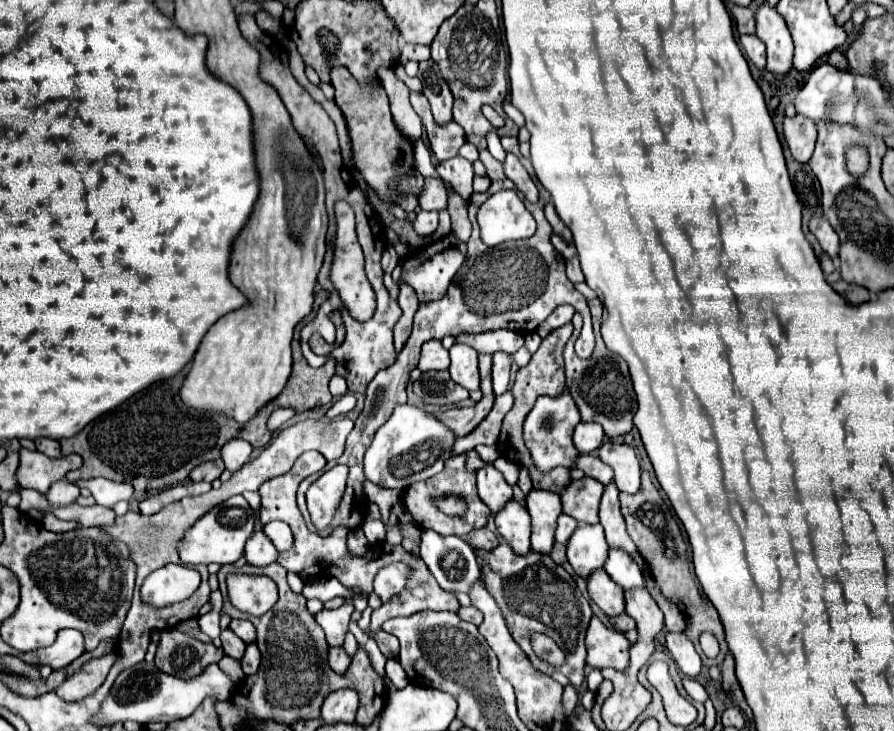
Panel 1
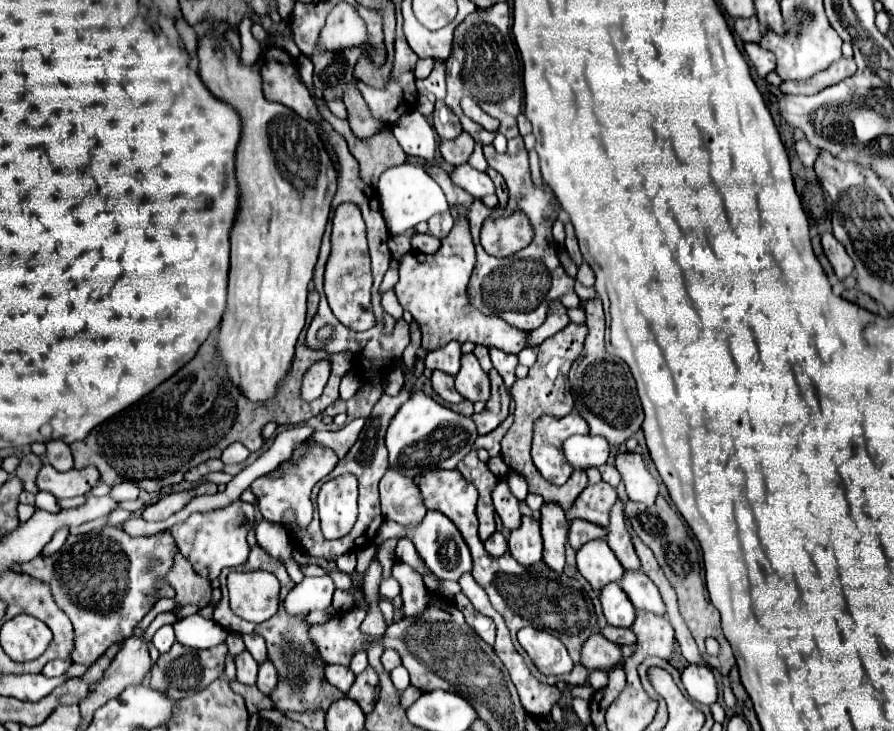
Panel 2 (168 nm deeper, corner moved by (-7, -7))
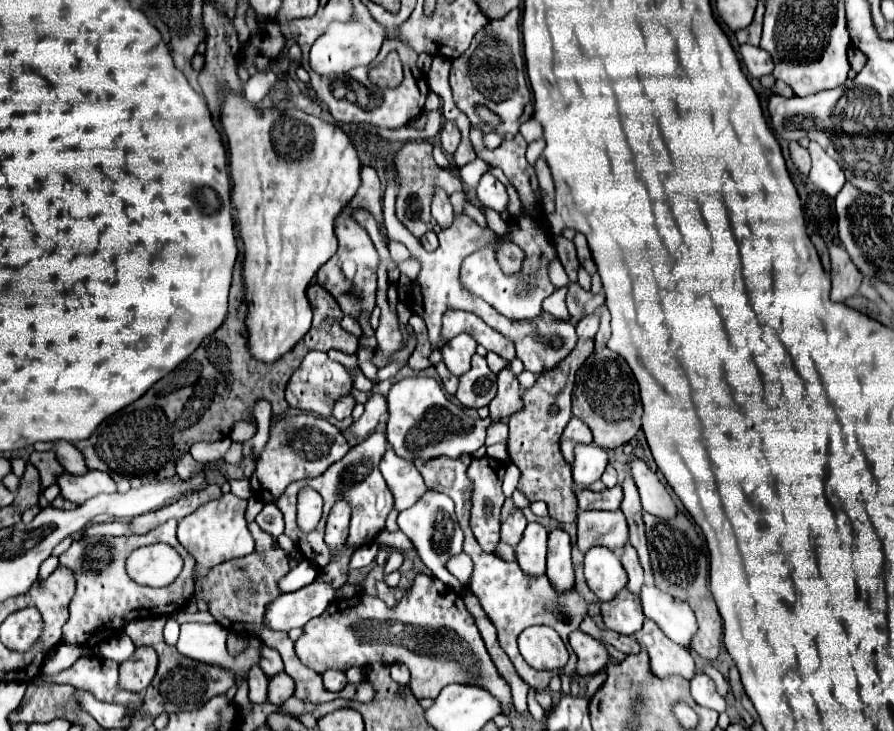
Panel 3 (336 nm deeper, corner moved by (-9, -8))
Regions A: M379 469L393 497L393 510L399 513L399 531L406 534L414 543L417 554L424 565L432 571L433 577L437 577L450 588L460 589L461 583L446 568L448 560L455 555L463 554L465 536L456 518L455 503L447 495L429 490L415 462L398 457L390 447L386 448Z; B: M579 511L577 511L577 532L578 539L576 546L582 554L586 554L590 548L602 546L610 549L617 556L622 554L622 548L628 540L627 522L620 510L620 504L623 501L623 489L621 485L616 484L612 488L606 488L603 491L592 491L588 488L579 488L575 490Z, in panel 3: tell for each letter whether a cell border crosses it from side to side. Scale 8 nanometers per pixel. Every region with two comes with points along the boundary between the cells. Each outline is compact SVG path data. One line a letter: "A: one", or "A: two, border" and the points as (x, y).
A: two, border (429, 490), (413, 504), (399, 514)
B: two, border (579, 510), (599, 510), (619, 510)

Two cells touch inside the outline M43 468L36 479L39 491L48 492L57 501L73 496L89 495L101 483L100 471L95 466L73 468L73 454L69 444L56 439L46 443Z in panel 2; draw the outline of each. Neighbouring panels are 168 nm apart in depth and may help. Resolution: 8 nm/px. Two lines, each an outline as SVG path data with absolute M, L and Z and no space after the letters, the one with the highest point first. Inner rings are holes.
M56 439L46 443L46 453L44 460L59 470L60 472L66 472L72 470L74 467L73 454L69 444L63 442L63 440Z
M44 460L43 468L36 479L39 491L48 492L55 496L57 501L73 496L89 495L97 484L101 483L100 471L95 466L87 468L73 468L60 472Z

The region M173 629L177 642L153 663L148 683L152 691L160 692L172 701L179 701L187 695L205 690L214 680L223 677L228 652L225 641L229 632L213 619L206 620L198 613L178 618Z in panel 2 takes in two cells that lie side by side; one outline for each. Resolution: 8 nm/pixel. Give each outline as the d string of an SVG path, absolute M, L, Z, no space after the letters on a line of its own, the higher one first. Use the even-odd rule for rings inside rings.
M200 614L177 619L173 624L176 641L186 648L207 650L225 643L228 631L220 627L213 619L206 620Z
M178 641L174 642L168 652L161 653L153 663L149 688L164 694L172 701L179 701L187 695L205 690L214 680L223 677L227 652L225 643L207 650L193 650L182 646Z

